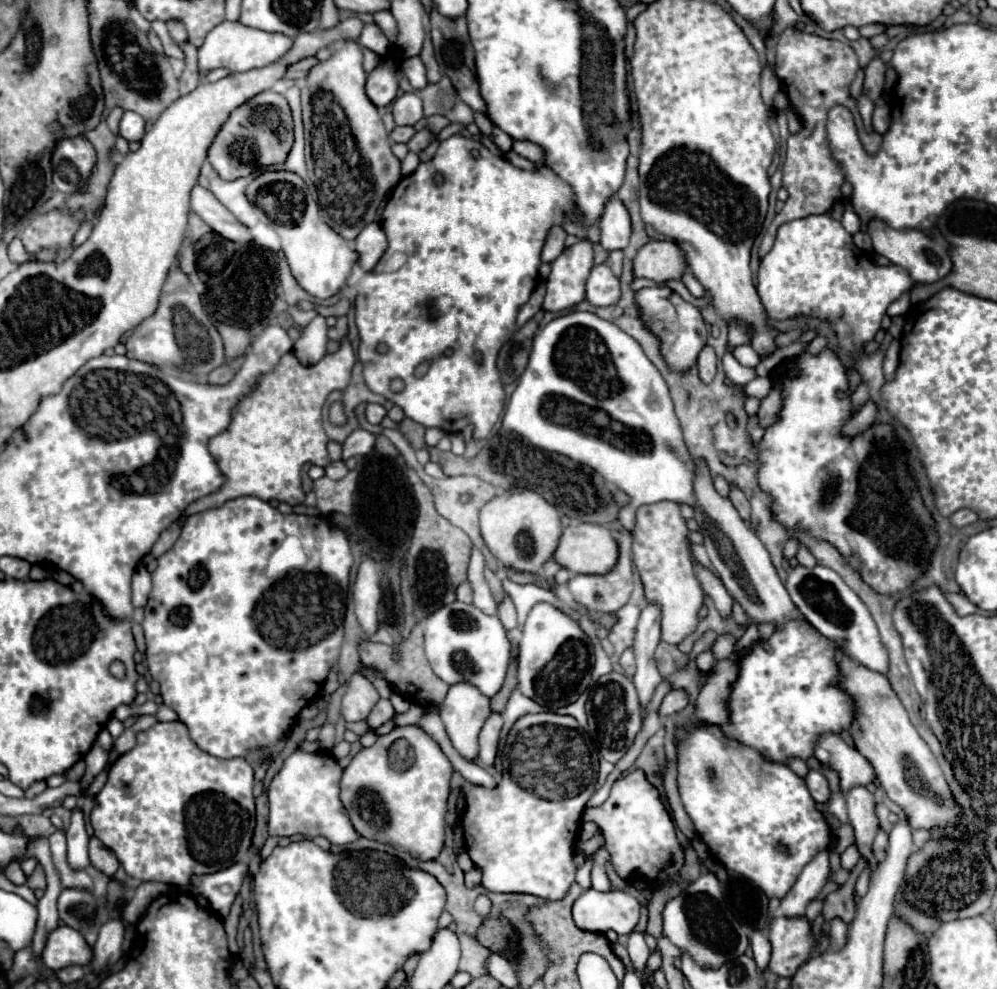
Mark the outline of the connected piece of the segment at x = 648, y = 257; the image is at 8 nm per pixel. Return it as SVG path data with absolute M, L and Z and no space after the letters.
M651 240L639 250L633 260L635 278L649 278L653 282L681 280L687 272L685 254L677 242Z

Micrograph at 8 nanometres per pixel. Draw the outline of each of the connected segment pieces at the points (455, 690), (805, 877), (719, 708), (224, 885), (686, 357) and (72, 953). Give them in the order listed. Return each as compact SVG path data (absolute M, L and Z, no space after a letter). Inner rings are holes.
M467 682L451 686L447 698L439 706L439 716L447 728L451 744L465 760L477 758L477 738L489 714L489 700L483 698L475 686L467 686Z
M819 850L815 858L803 868L793 888L787 892L787 896L781 900L779 912L783 916L803 916L805 906L821 892L821 888L827 882L827 876L831 872L829 866L829 852Z
M719 660L707 678L707 684L703 686L699 698L697 698L697 710L695 716L701 722L709 724L729 724L729 694L731 686L737 680L739 674L739 664L735 660Z
M235 864L227 870L207 874L207 876L195 876L191 886L187 886L189 894L201 894L209 898L211 908L219 912L221 918L229 916L231 904L243 884L243 878L249 874L247 864Z
M667 286L641 288L635 296L635 302L641 308L641 316L643 316L645 326L655 336L659 336L661 352L663 352L667 364L673 370L687 372L697 362L697 356L707 342L707 326L705 326L705 320L703 320L699 308L685 302L677 292L673 292Z
M59 926L47 938L47 946L43 950L43 962L51 970L59 970L65 966L87 966L93 960L93 948L85 942L79 930L71 926Z

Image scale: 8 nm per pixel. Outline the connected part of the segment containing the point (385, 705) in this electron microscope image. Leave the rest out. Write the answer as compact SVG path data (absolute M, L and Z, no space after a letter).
M381 698L381 700L373 706L373 710L371 710L371 714L369 714L367 718L375 718L375 728L379 728L383 722L387 722L387 720L391 718L391 714L393 714L393 712L395 712L395 710L393 710L391 702Z

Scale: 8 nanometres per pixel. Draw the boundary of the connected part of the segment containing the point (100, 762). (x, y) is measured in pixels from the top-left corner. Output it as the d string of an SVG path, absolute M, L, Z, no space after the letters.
M97 744L89 750L89 754L85 756L85 762L87 762L87 772L85 776L81 778L81 794L89 788L89 784L93 782L93 778L107 766L107 756L109 756L109 750L103 750L99 748Z

